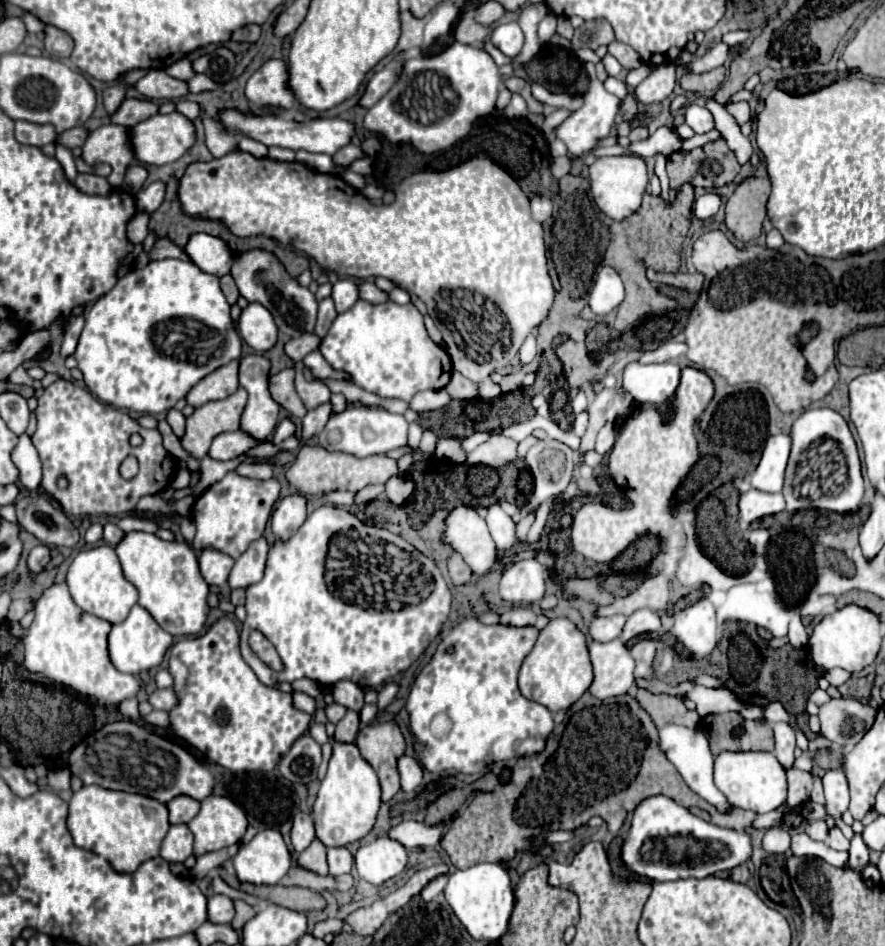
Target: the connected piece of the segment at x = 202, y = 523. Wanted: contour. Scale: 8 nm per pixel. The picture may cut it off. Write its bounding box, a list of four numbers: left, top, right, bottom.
[192,471,280,559]

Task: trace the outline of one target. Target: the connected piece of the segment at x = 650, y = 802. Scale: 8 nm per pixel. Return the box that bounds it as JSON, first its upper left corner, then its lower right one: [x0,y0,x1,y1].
[622,795,752,881]

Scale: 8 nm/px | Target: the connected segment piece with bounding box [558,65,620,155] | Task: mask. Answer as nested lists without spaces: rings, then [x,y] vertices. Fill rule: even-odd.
[[[592,65],[590,71],[592,71],[592,73],[590,73],[590,89],[588,89],[588,93],[584,95],[584,105],[558,127],[558,139],[562,139],[562,141],[566,143],[570,155],[580,155],[582,151],[592,149],[600,139],[608,137],[610,129],[614,127],[614,117],[616,117],[618,105],[620,105],[620,99],[618,99],[616,95],[608,93],[608,91],[604,89],[604,85],[596,79],[594,65]]]

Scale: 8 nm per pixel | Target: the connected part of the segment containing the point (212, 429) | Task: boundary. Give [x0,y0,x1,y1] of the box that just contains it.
[182,387,246,459]

